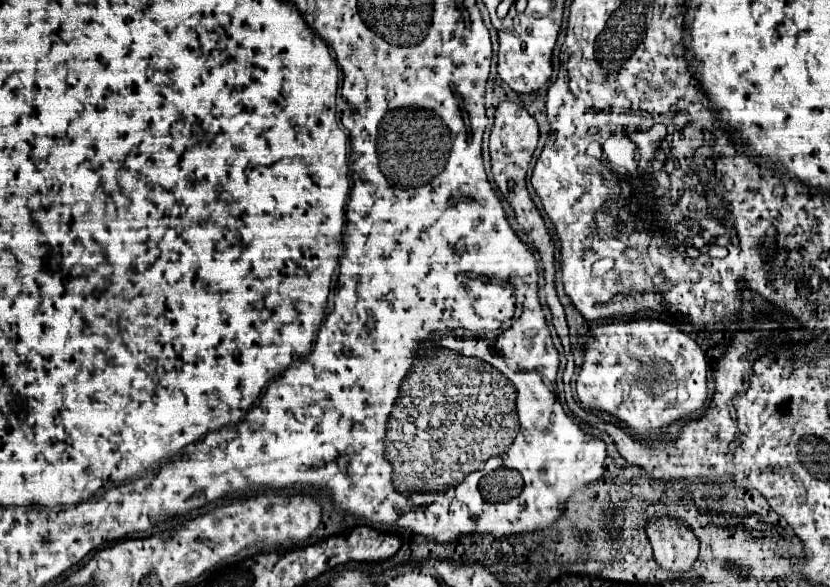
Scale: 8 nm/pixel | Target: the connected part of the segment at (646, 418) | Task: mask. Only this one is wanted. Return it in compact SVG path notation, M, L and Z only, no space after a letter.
M637 319L637 321L611 321L611 323L599 323L595 325L591 331L589 331L589 341L585 345L585 357L583 357L583 365L581 365L581 371L577 375L577 383L575 383L575 389L577 389L577 397L579 401L583 403L583 407L589 407L589 409L597 409L597 411L605 411L621 421L627 423L627 427L631 431L635 431L635 435L639 435L641 439L651 439L649 435L653 435L655 431L675 423L677 419L683 419L699 409L703 409L705 405L705 399L707 399L707 361L705 361L705 353L701 351L701 347L697 345L695 339L691 339L689 335L685 335L683 331L679 331L675 325L671 323L665 323L665 321L659 321L659 319Z

